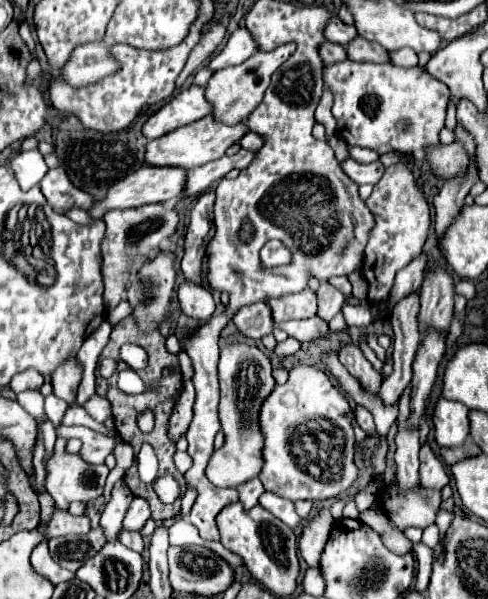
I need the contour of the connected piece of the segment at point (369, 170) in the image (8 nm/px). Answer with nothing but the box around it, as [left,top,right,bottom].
[342,159,384,185]

